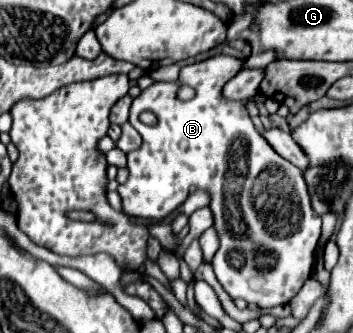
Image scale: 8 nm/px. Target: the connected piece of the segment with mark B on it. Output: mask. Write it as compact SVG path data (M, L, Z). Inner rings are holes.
M216 54L216 56L210 56L202 62L196 62L196 64L188 64L180 70L180 76L176 82L154 82L152 86L148 86L146 90L140 92L138 98L134 98L132 102L132 108L130 108L130 124L140 132L142 136L142 146L140 150L136 152L130 152L128 154L128 170L130 170L130 178L126 184L118 186L120 190L120 196L124 200L124 212L128 212L130 216L144 216L144 218L164 218L168 216L170 210L178 208L184 200L186 200L186 194L190 188L196 188L196 190L204 190L210 194L210 208L212 208L212 214L214 214L214 228L218 232L218 240L220 240L220 248L218 252L214 254L212 258L212 266L214 266L214 274L218 278L218 282L224 286L224 290L230 294L230 298L242 298L246 300L248 304L258 304L260 308L270 308L270 306L278 306L278 304L288 304L296 294L298 290L304 286L304 282L312 276L312 268L314 268L314 250L318 246L318 240L320 240L320 230L322 230L322 222L320 222L320 216L316 216L312 212L312 206L310 206L310 200L308 200L308 192L304 188L304 178L302 178L302 170L296 168L294 164L290 164L288 160L284 160L282 156L278 156L272 146L260 136L260 132L254 128L246 108L244 108L244 102L228 102L220 96L220 90L222 86L226 84L228 78L236 76L240 70L240 60L238 58L232 58L232 56L224 56L224 54ZM180 86L190 86L196 90L196 96L188 102L182 102L178 100L178 88ZM144 110L150 110L158 116L158 124L156 126L146 126L140 122L140 114Z

